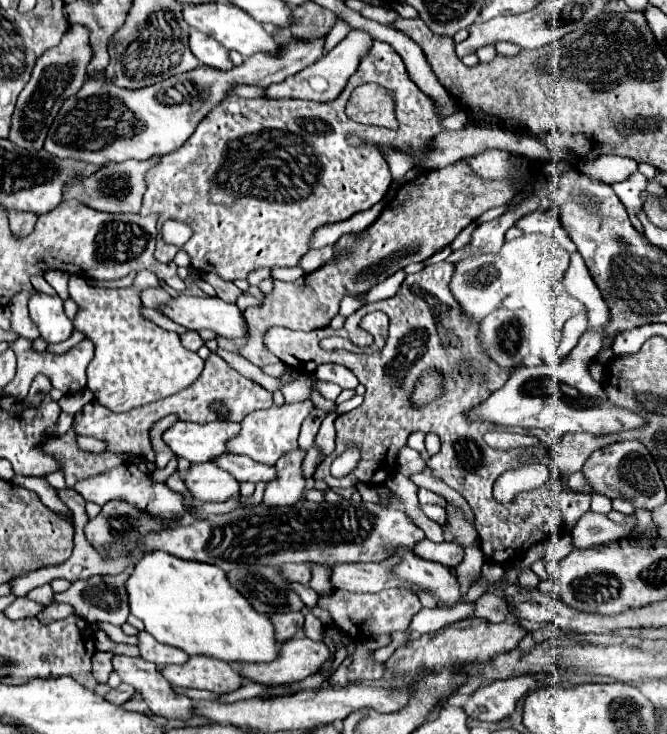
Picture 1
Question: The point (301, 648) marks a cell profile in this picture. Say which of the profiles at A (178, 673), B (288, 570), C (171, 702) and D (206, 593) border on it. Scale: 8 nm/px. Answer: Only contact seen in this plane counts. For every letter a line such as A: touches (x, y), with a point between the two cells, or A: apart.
A: touches (240, 673)
B: apart
C: apart
D: touches (262, 661)

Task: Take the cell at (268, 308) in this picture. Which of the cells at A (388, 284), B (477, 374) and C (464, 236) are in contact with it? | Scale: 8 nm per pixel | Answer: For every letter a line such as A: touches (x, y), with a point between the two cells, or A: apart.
A: touches (378, 282)
B: touches (295, 329)
C: touches (460, 231)

